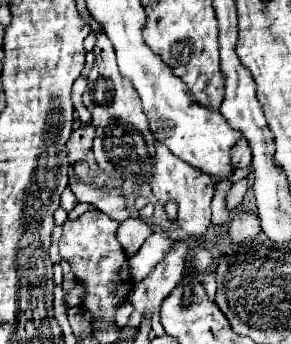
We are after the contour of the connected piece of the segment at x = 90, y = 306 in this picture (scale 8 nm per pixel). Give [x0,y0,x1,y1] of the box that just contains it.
[60,211,132,321]

